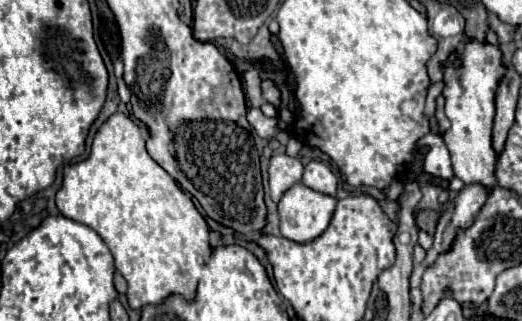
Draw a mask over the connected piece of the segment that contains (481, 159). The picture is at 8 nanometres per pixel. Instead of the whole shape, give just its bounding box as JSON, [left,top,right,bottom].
[443,40,505,194]

